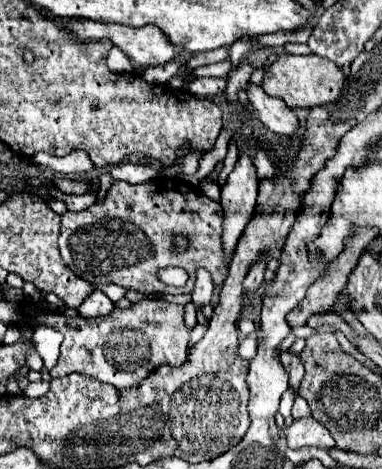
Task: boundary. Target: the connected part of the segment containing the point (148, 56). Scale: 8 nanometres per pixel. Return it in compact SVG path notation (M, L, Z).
M77 19L77 21L69 21L65 25L65 29L69 33L73 33L75 37L79 37L79 41L99 41L99 39L109 39L113 41L113 45L117 45L119 49L123 49L129 59L141 67L155 67L155 65L163 65L167 61L171 61L175 57L175 47L171 43L167 43L167 37L163 37L163 33L159 33L159 29L155 29L153 25L145 25L145 27L131 27L131 25L119 25L119 23L105 23L105 21L85 21L85 19Z

